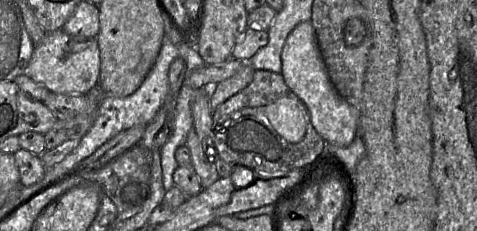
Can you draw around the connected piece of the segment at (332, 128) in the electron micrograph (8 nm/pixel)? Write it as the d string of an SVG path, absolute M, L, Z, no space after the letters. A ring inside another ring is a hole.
M310 21L299 23L288 35L281 53L281 74L288 88L303 102L311 123L327 144L349 145L358 136L359 112L333 87Z

